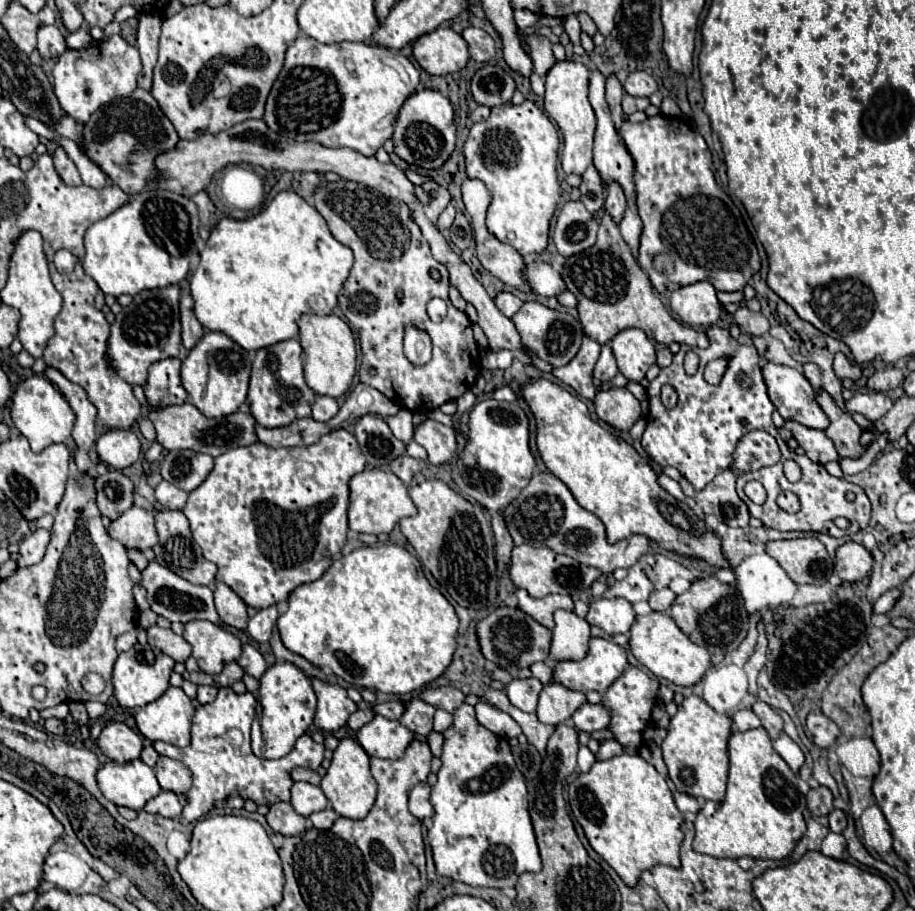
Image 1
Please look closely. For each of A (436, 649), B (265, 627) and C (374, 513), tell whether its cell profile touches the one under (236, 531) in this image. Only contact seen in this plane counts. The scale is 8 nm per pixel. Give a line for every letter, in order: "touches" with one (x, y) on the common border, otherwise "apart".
A: touches (294, 590)
B: touches (265, 607)
C: touches (348, 498)

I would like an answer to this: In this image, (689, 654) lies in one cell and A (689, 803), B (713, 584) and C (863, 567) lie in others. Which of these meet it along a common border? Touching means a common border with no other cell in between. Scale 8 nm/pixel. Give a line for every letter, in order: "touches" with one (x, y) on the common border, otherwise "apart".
A: apart
B: touches (686, 634)
C: apart

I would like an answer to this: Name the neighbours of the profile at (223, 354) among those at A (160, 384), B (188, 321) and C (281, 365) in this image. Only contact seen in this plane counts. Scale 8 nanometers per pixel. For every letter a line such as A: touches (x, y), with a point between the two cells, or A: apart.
A: touches (182, 382)
B: touches (199, 341)
C: touches (249, 378)

